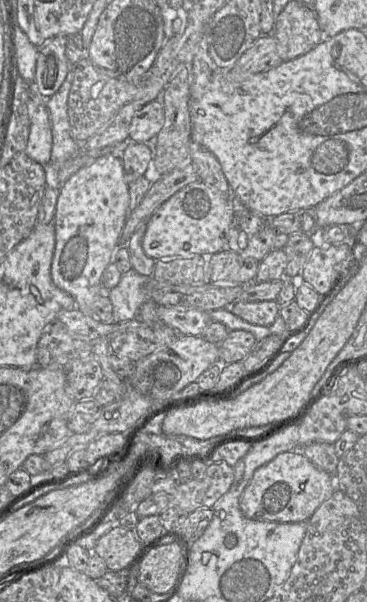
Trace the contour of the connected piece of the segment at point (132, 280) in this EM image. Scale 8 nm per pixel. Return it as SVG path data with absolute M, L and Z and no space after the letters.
M133 268L122 274L120 282L109 291L108 296L113 306L114 323L137 317L140 307L147 300L146 284L149 279Z

